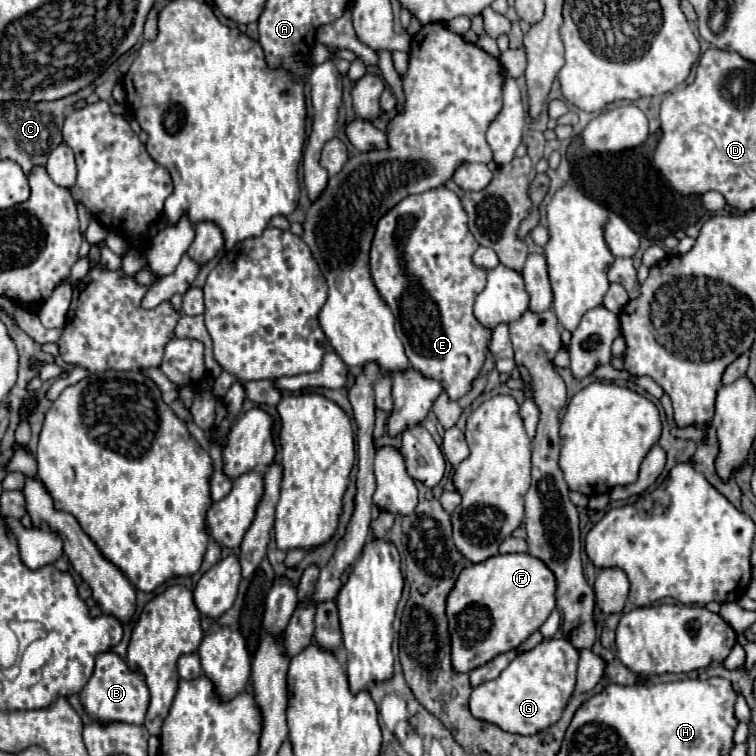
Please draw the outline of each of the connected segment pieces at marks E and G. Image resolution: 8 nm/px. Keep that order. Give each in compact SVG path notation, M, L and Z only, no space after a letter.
M435 188L403 198L379 220L371 244L371 276L379 294L385 298L395 316L395 332L405 346L411 366L427 378L443 382L451 400L461 398L471 388L491 340L491 332L473 316L473 302L485 288L487 280L487 272L471 262L471 256L477 248L479 244L467 228L467 214L461 206L461 200L447 188Z
M565 638L543 640L529 652L517 654L517 658L501 672L499 678L485 682L471 692L469 708L477 720L491 722L505 732L515 734L535 734L543 728L555 724L575 688L579 652Z

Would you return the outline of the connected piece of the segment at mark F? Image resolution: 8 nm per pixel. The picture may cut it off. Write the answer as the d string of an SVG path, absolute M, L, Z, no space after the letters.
M497 554L463 568L447 596L453 672L471 672L495 656L515 650L555 608L555 576L531 554Z

